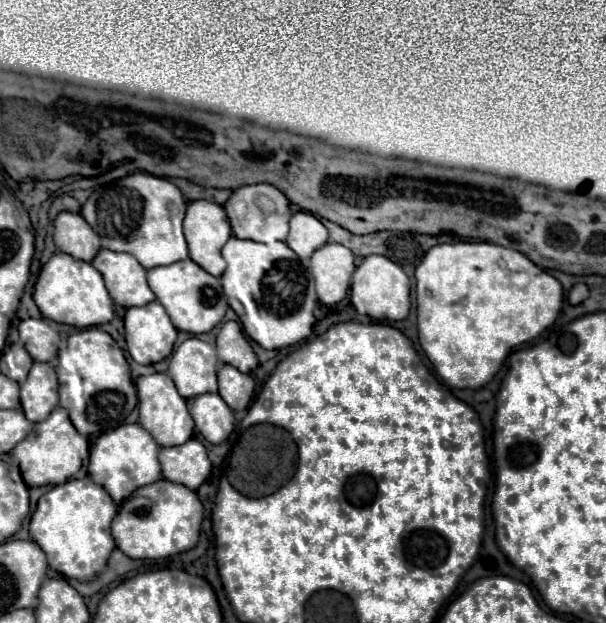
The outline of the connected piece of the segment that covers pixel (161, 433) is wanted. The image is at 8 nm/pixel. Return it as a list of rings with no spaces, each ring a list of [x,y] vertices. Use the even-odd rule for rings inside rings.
[[[156,372],[150,376],[140,376],[136,380],[136,390],[138,390],[138,410],[140,410],[138,422],[152,434],[152,438],[160,446],[180,446],[192,438],[194,420],[186,408],[186,400],[178,394],[168,374]]]

